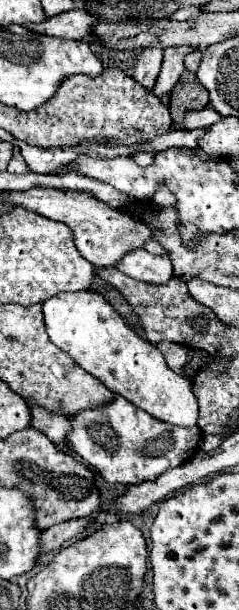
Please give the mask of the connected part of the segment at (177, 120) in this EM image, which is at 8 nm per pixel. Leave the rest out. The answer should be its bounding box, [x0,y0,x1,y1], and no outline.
[171,71,209,129]

